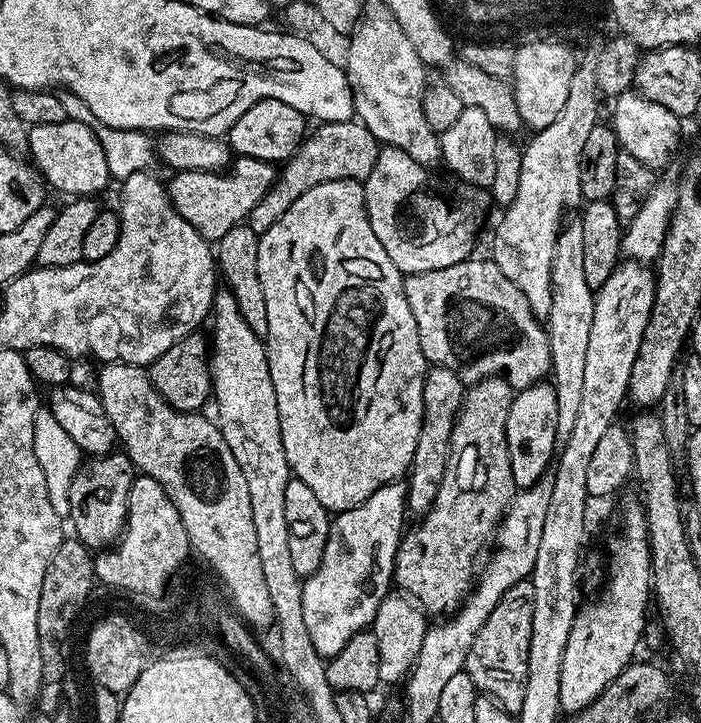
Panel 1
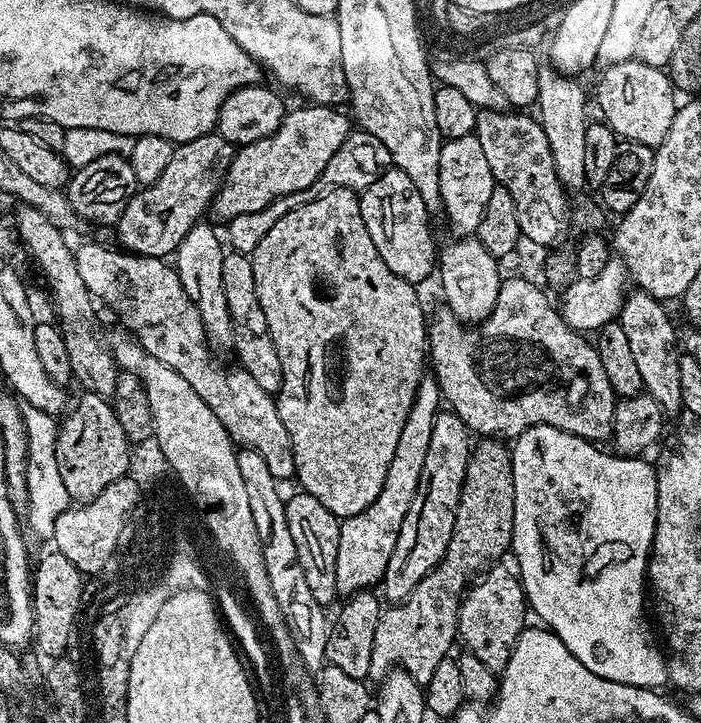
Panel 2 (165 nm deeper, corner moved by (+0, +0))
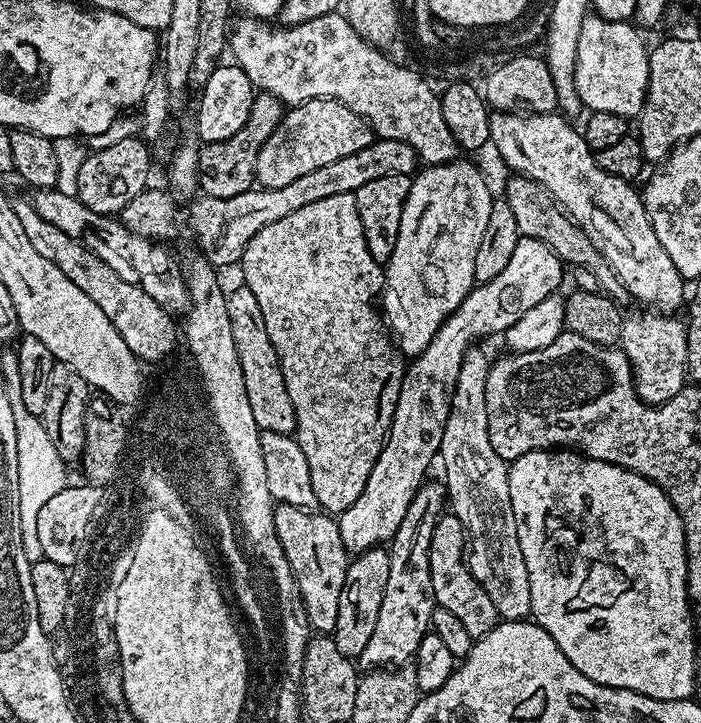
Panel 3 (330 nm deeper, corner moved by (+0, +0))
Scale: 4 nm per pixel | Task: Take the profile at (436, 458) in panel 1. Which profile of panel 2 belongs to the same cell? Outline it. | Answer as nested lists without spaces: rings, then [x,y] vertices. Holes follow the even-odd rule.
[[[441,410],[434,418],[434,426],[430,430],[430,447],[426,450],[426,463],[422,466],[422,474],[418,478],[418,490],[414,490],[414,502],[410,502],[410,510],[406,510],[406,518],[402,522],[402,530],[399,531],[398,540],[394,551],[387,563],[386,574],[382,581],[383,597],[389,603],[400,603],[409,596],[422,577],[430,572],[437,562],[444,557],[445,550],[449,546],[453,536],[454,522],[460,496],[464,493],[464,479],[468,469],[468,458],[474,447],[470,439],[468,427],[451,410]]]

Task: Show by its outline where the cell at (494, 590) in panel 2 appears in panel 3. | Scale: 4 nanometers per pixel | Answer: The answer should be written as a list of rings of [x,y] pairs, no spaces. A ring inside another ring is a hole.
[[[445,514],[434,526],[433,538],[430,540],[429,562],[435,603],[441,608],[450,610],[450,614],[455,614],[462,621],[462,626],[466,626],[466,634],[479,638],[496,627],[498,615],[494,602],[468,568],[466,533],[457,516]]]

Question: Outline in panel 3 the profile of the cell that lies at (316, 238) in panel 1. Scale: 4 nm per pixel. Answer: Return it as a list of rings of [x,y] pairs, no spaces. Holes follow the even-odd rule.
[[[355,192],[333,194],[330,198],[320,199],[319,202],[310,202],[310,206],[302,206],[302,210],[294,210],[294,214],[286,214],[286,218],[278,218],[278,222],[270,222],[270,226],[262,226],[262,230],[258,230],[254,238],[250,238],[239,267],[244,268],[243,283],[252,291],[254,298],[258,298],[262,318],[266,321],[266,330],[270,334],[270,342],[280,359],[282,374],[286,378],[286,390],[290,394],[290,402],[294,402],[296,411],[294,435],[302,446],[302,454],[306,454],[306,466],[310,466],[310,486],[314,486],[316,503],[328,514],[344,512],[350,506],[354,506],[354,502],[358,502],[358,494],[366,490],[366,478],[370,478],[370,470],[374,470],[374,462],[378,462],[378,454],[382,450],[385,438],[388,437],[406,371],[405,357],[394,347],[378,315],[377,305],[376,308],[372,305],[375,300],[377,303],[381,295],[384,286],[384,269],[368,249],[362,218],[358,214]]]

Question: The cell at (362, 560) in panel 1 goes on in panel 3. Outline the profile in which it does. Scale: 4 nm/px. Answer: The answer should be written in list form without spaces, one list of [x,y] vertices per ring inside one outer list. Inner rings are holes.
[[[521,236],[520,241],[511,255],[510,264],[492,281],[485,284],[477,283],[469,292],[465,300],[446,318],[446,322],[440,324],[438,334],[430,338],[430,344],[422,354],[418,354],[407,365],[402,390],[398,394],[398,406],[394,410],[392,425],[388,431],[388,437],[384,440],[382,450],[378,454],[378,462],[374,462],[374,470],[370,470],[370,478],[366,478],[366,490],[358,494],[358,502],[350,506],[346,511],[339,513],[338,523],[344,549],[350,554],[359,554],[387,545],[395,538],[398,526],[402,526],[402,518],[406,518],[406,510],[410,510],[412,496],[418,494],[418,490],[426,482],[429,475],[428,467],[440,455],[442,446],[442,430],[446,430],[446,418],[450,414],[450,402],[452,392],[456,389],[458,382],[458,370],[462,370],[462,358],[483,336],[503,334],[526,310],[531,310],[533,306],[538,306],[542,298],[553,295],[557,291],[556,287],[564,280],[566,265],[563,260],[546,246],[546,242],[538,242],[538,238]]]

